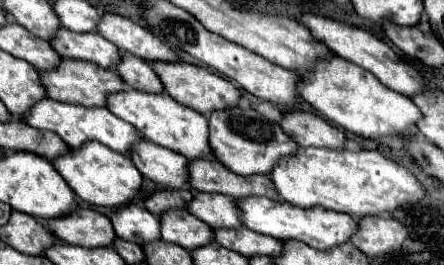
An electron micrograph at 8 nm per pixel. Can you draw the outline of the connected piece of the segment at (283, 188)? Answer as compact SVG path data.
M298 148L294 156L286 156L274 164L268 174L278 194L300 208L324 206L354 218L392 212L408 202L420 200L424 188L420 182L394 160L376 150L330 150L330 148Z

